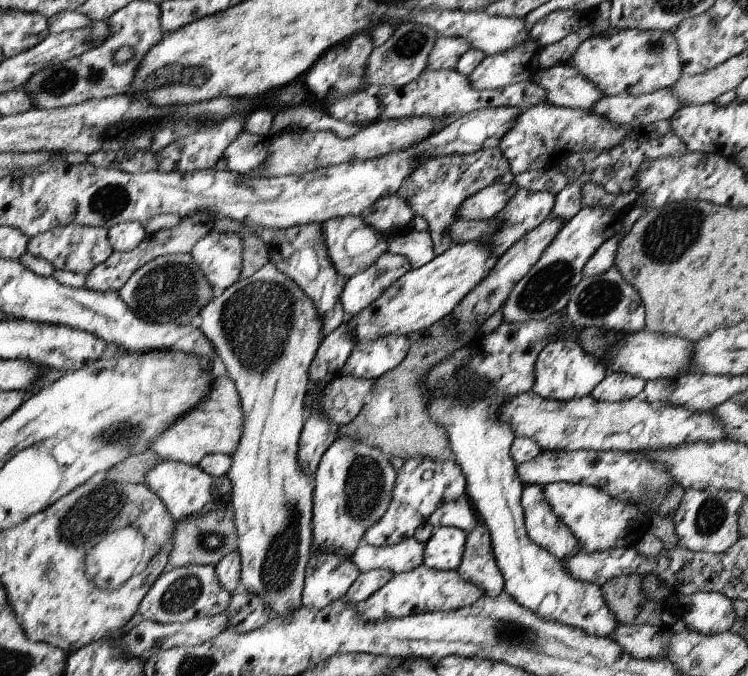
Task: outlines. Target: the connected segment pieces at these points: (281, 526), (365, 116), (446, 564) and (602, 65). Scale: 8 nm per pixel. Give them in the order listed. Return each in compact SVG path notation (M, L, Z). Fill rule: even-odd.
M269 261L253 276L244 278L244 280L239 279L235 284L226 288L226 290L216 293L212 300L200 310L196 325L206 336L206 339L212 342L212 346L218 352L219 366L227 372L228 377L234 382L242 406L242 416L244 416L244 420L242 420L242 435L240 440L238 440L236 452L231 455L232 465L227 475L228 480L230 480L232 508L234 509L234 521L237 529L237 550L241 559L241 584L246 586L248 592L256 594L272 610L272 615L278 618L278 616L284 616L286 612L294 612L294 608L303 606L301 604L301 593L305 582L305 569L311 560L314 484L311 473L304 472L300 468L300 464L298 464L298 448L306 416L305 397L310 388L308 370L310 370L312 360L314 360L324 338L322 336L322 320L316 316L316 308L310 302L310 298L306 297L305 293L288 276L285 276Z
M370 86L368 90L346 96L342 100L336 100L336 102L324 106L324 111L336 120L371 125L380 116L382 108L378 102L377 88Z
M439 527L424 545L422 563L435 570L457 570L464 556L466 536L468 533L460 528Z
M630 28L608 37L590 36L570 57L569 64L605 96L651 94L673 86L683 75L676 36L666 30Z

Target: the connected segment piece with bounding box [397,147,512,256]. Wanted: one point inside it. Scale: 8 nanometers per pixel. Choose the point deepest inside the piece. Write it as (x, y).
(435, 191)

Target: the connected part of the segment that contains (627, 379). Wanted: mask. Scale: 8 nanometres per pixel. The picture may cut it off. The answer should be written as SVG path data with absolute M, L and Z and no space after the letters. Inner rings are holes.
M608 373L604 380L592 390L591 396L600 402L631 400L640 397L645 391L646 384L646 380L627 373Z

